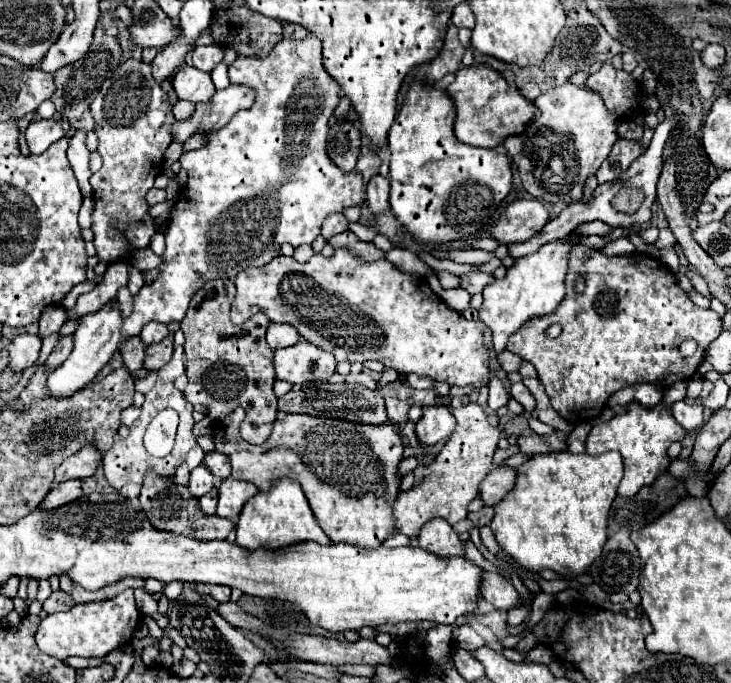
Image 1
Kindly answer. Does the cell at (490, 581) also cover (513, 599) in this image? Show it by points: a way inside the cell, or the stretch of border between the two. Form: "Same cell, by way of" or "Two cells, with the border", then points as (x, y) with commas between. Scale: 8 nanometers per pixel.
Same cell, by way of (500, 591)

